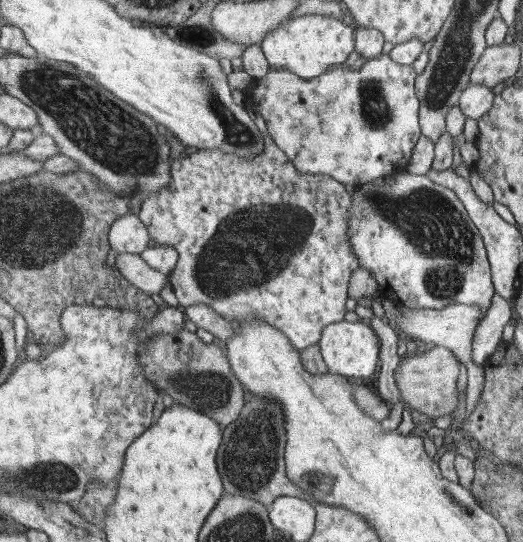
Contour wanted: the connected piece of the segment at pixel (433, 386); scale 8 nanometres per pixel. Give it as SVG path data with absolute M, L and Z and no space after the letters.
M435 346L418 356L402 360L394 370L394 379L405 406L420 417L433 419L441 415L450 415L457 410L459 393L457 377L459 359L446 347Z

